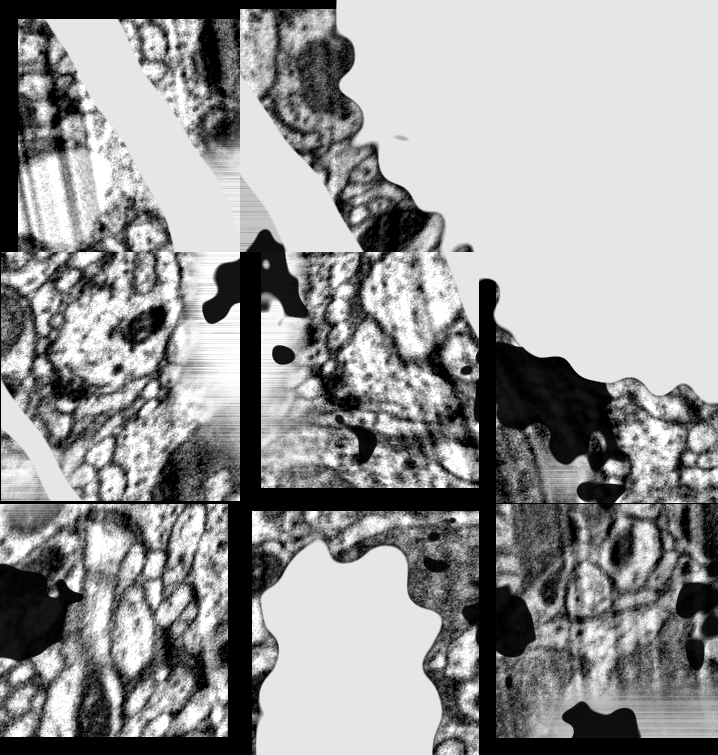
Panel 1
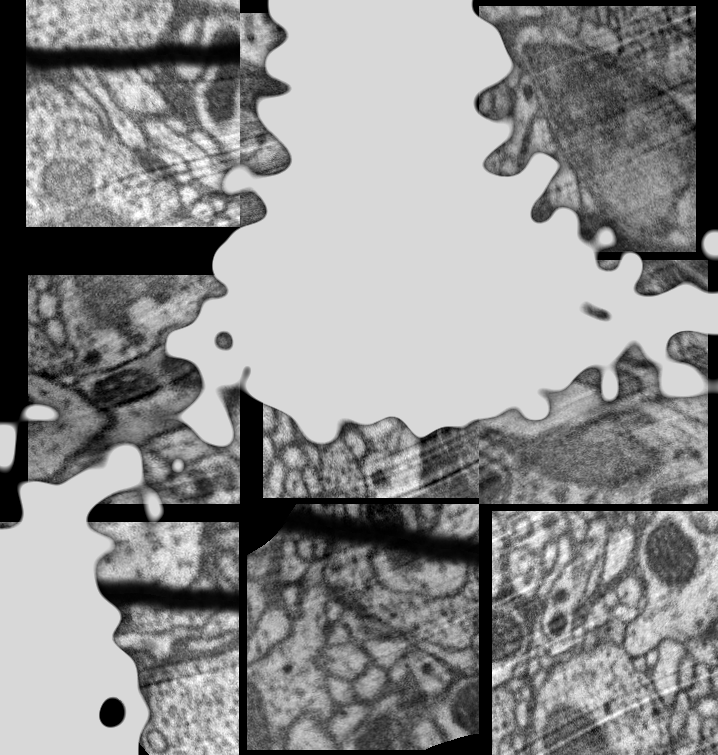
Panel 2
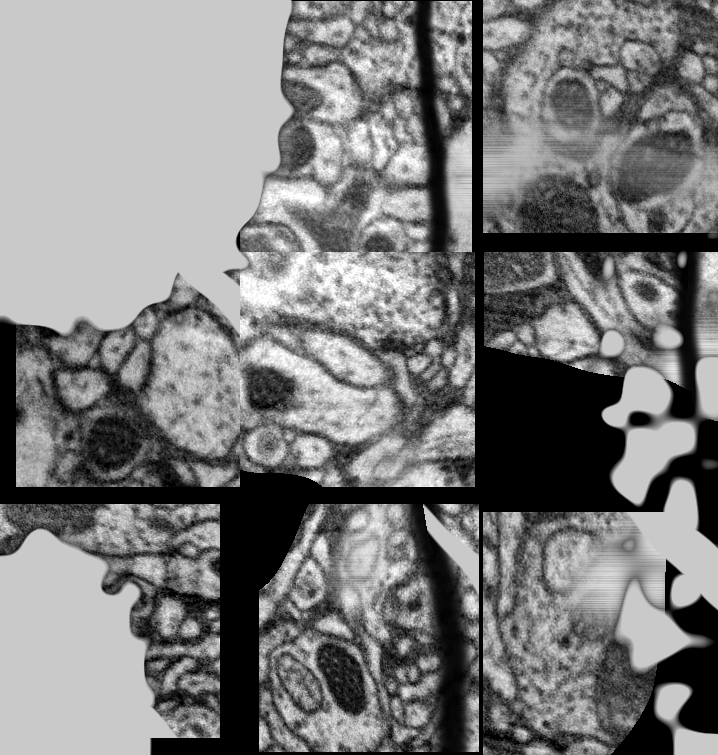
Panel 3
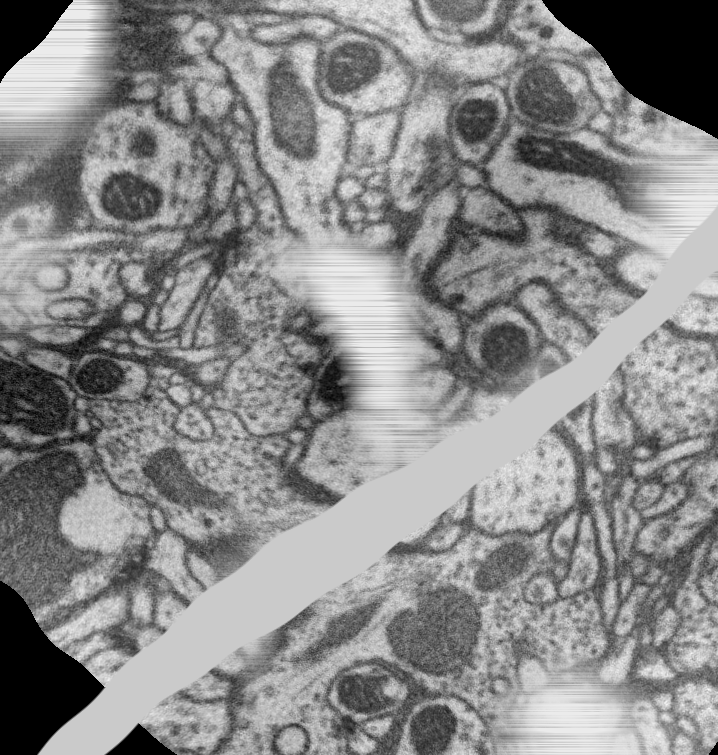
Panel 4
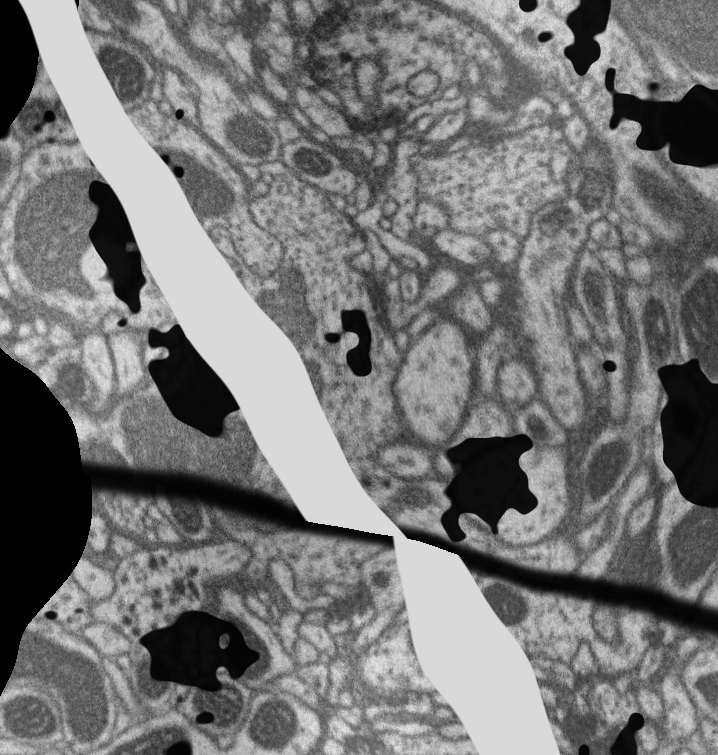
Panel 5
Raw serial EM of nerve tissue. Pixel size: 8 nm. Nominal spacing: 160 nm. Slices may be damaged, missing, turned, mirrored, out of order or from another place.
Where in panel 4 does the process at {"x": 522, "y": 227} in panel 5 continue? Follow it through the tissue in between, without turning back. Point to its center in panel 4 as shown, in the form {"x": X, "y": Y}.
{"x": 261, "y": 278}

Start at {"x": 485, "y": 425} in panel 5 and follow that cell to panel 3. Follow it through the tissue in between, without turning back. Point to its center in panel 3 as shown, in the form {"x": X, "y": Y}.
{"x": 179, "y": 289}

